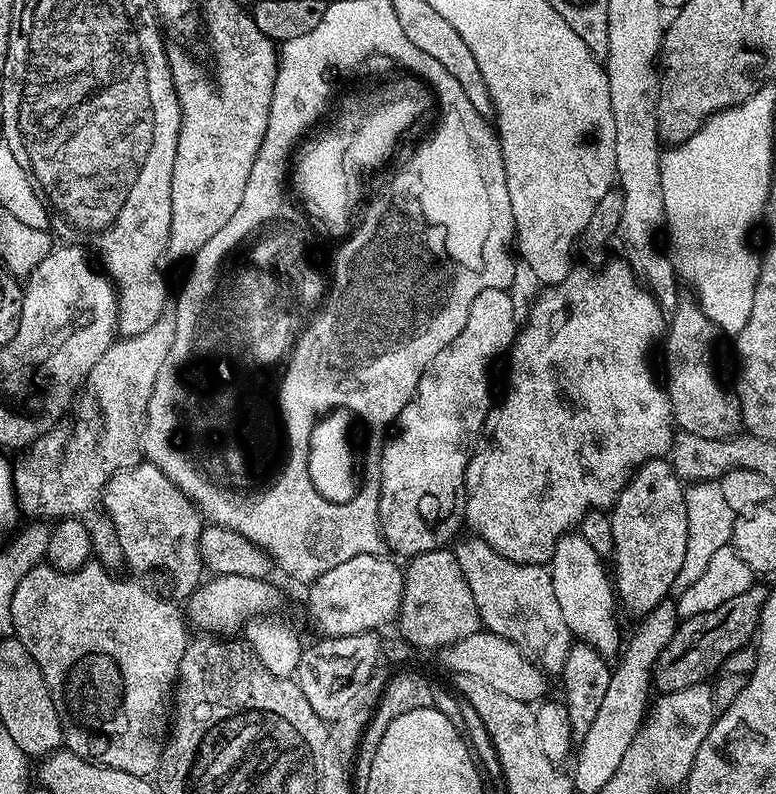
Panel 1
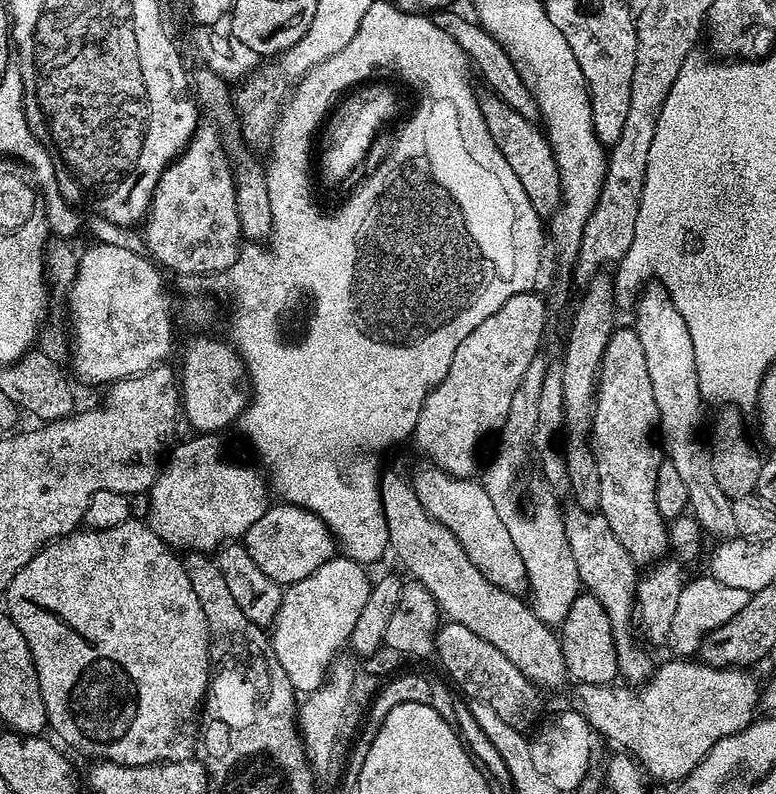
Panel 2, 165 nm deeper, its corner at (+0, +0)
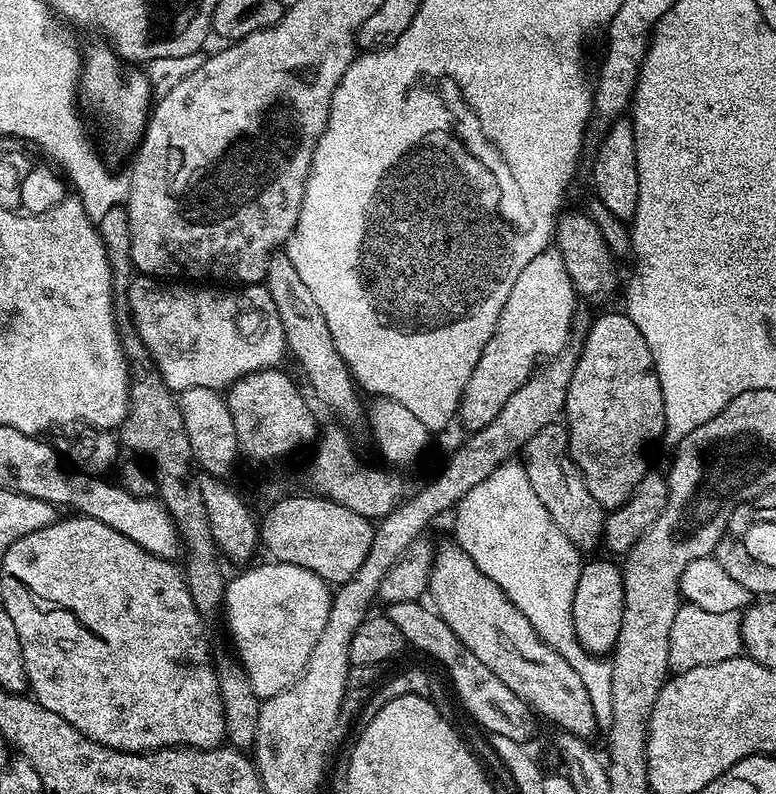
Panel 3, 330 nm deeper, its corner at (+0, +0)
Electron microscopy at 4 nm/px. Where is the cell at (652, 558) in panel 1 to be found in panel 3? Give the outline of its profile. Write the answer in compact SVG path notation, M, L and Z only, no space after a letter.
M623 311L608 312L605 316L598 317L597 320L593 319L586 335L588 337L585 338L584 345L578 348L576 365L574 366L574 378L570 378L570 386L566 390L563 419L566 421L568 430L568 452L572 455L572 460L576 463L576 469L579 470L586 482L586 490L590 490L590 494L594 494L594 498L605 510L611 510L625 504L630 498L630 494L634 494L634 486L638 486L642 474L649 471L650 468L650 464L648 464L648 447L655 440L657 443L663 437L664 407L662 406L662 386L658 382L658 374L652 361L650 346L646 346L646 338L642 338L642 330L638 330L638 326L634 326L632 319Z

